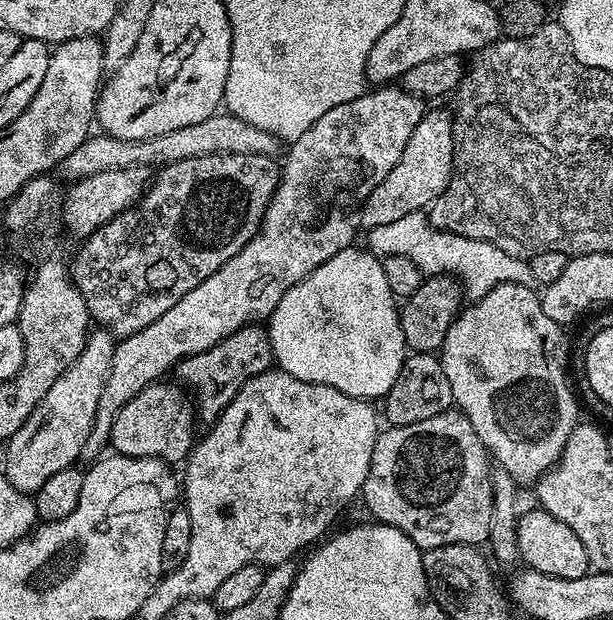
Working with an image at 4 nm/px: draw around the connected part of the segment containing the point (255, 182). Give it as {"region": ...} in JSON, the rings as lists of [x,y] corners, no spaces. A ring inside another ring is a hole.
{"region":[[[203,155],[199,159],[183,159],[179,163],[164,166],[158,172],[161,174],[158,177],[156,174],[152,178],[151,184],[146,188],[145,194],[141,196],[137,204],[132,205],[129,209],[124,209],[118,217],[111,219],[106,225],[99,226],[90,237],[86,237],[80,242],[81,250],[78,251],[73,265],[71,261],[71,276],[77,285],[77,290],[80,291],[87,303],[90,318],[100,328],[113,334],[114,338],[130,337],[135,331],[143,331],[143,327],[155,323],[155,319],[159,319],[159,315],[163,315],[163,311],[171,311],[171,307],[175,307],[175,303],[179,303],[179,299],[183,299],[183,295],[187,295],[187,291],[195,291],[195,287],[199,287],[199,283],[203,283],[203,279],[207,279],[207,275],[215,275],[215,271],[219,271],[219,267],[223,267],[223,263],[227,263],[227,259],[231,259],[231,255],[239,255],[239,251],[243,251],[246,243],[261,228],[263,215],[275,195],[277,186],[281,184],[281,171],[278,162],[275,162],[273,157],[264,157],[263,155]]]}

